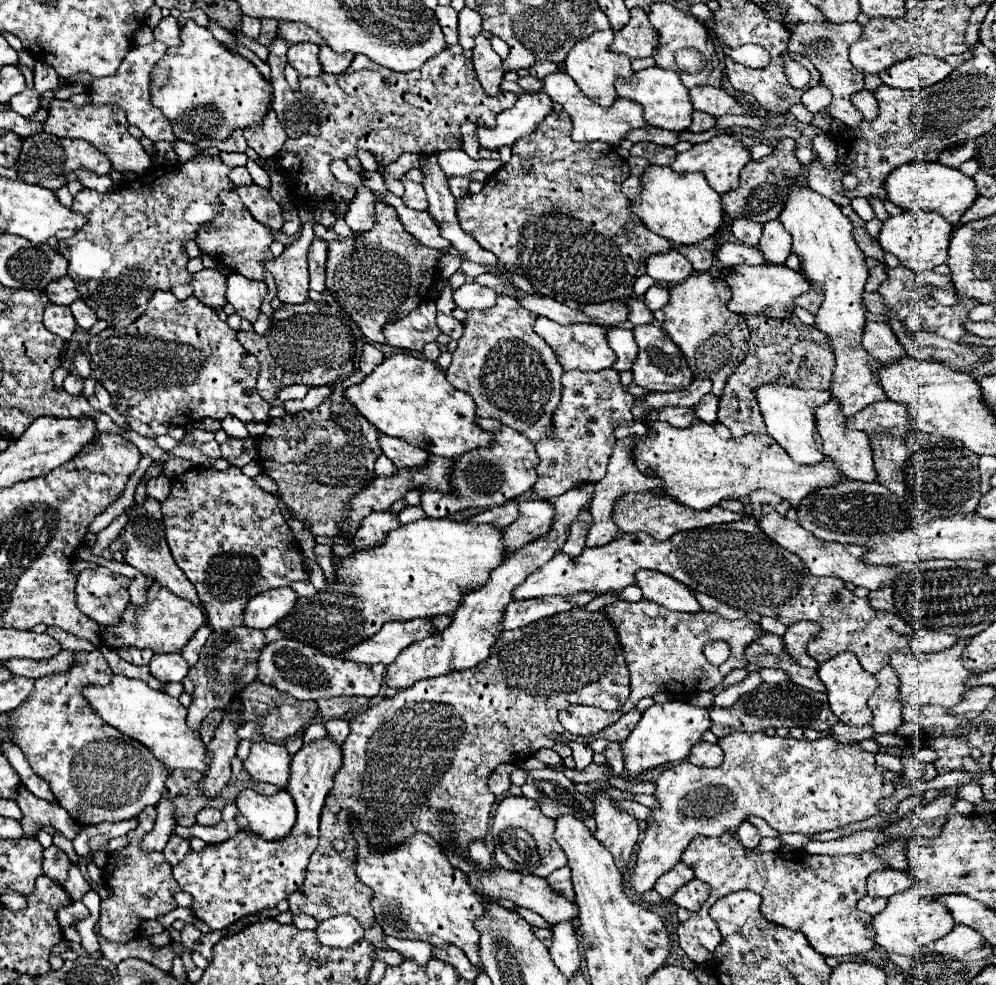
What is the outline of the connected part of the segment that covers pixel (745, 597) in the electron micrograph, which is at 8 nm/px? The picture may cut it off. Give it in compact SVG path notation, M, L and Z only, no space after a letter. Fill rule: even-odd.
M745 518L729 524L715 524L701 530L687 530L677 532L665 542L653 540L653 536L645 532L633 532L623 534L621 540L613 540L611 544L605 544L601 548L585 548L579 556L569 558L563 552L555 552L553 558L537 568L533 574L527 576L527 580L513 590L513 600L529 600L529 598L543 598L543 596L573 596L577 592L609 592L609 590L623 590L631 584L635 584L635 572L641 568L659 570L663 574L669 574L671 578L683 582L685 586L695 588L697 592L705 592L733 608L741 608L745 612L757 612L761 616L771 616L781 620L785 626L791 626L801 620L811 620L821 626L821 632L807 644L807 654L815 658L817 662L825 662L835 658L839 652L853 652L861 666L869 674L877 674L889 658L889 652L903 652L909 654L911 646L909 640L913 636L913 628L909 628L899 616L885 610L875 610L869 606L867 598L857 598L851 590L845 588L843 580L837 578L819 578L811 572L805 572L805 564L801 564L801 558L793 556L769 536L765 536L757 524L755 518Z

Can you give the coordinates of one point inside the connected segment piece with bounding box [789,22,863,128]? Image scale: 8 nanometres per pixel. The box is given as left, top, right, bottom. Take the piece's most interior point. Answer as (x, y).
(827, 45)

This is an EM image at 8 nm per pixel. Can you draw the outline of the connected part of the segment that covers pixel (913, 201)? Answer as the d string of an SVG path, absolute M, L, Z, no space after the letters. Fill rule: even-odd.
M909 162L899 168L895 168L885 182L887 196L893 204L901 206L903 210L931 210L941 214L945 220L949 220L953 226L961 220L965 210L977 200L979 192L975 186L975 180L971 176L965 176L961 170L943 166L939 162Z

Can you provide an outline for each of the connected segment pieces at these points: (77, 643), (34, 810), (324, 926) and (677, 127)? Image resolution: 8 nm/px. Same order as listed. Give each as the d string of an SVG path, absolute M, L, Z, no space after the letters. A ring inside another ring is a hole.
M49 626L49 628L47 628L47 634L49 634L49 636L53 636L53 638L61 644L61 648L63 648L63 650L73 650L73 652L77 652L77 650L99 649L99 647L89 644L87 640L81 640L81 638L69 636L69 632L63 632L61 628L55 628L55 626Z
M25 786L17 788L15 800L25 816L21 820L21 826L23 826L27 838L35 838L35 834L39 832L39 826L43 826L43 824L55 826L59 832L65 832L65 836L77 836L81 832L81 826L73 824L71 816L65 810L61 810L57 804L39 800Z
M335 916L317 924L317 940L331 948L349 948L363 938L363 928L353 916Z
M657 66L633 72L629 80L619 80L617 82L617 94L621 98L631 98L643 106L643 118L647 126L655 128L665 128L673 132L683 132L691 124L691 112L693 104L689 100L689 90L681 84L679 76L669 70L661 70Z

